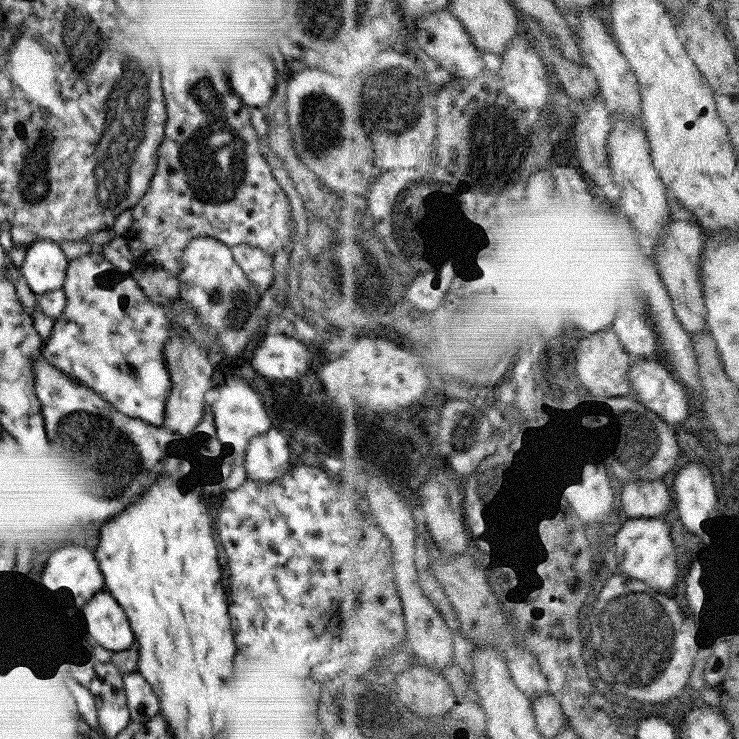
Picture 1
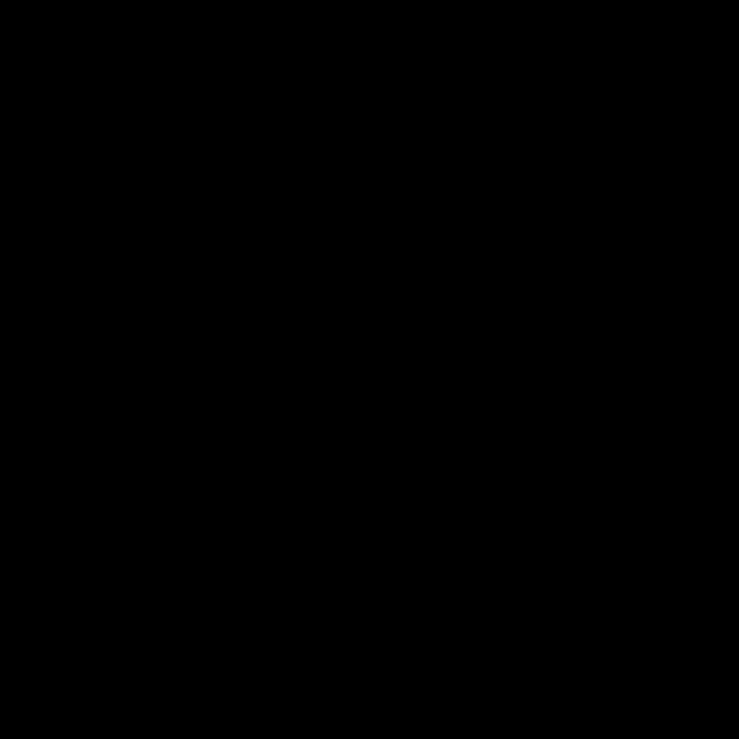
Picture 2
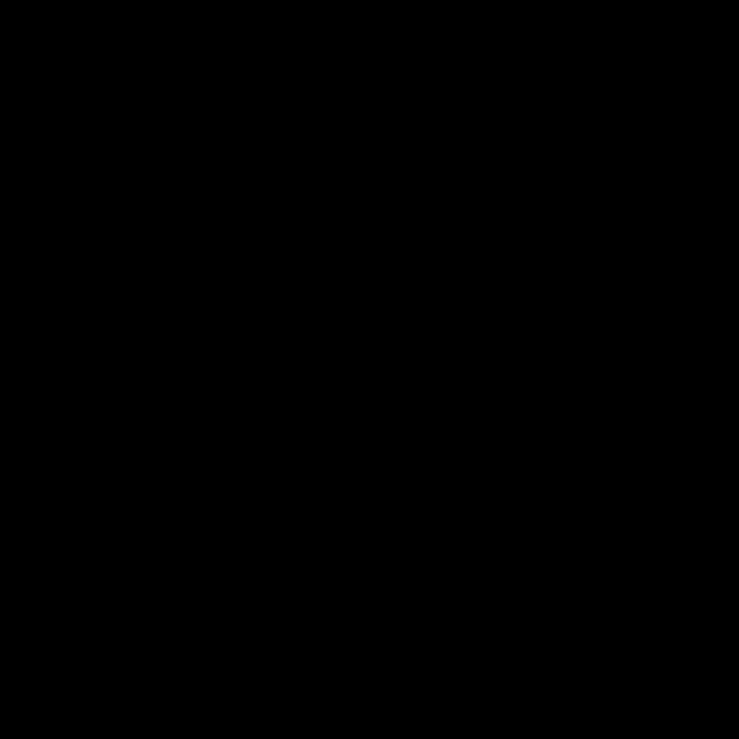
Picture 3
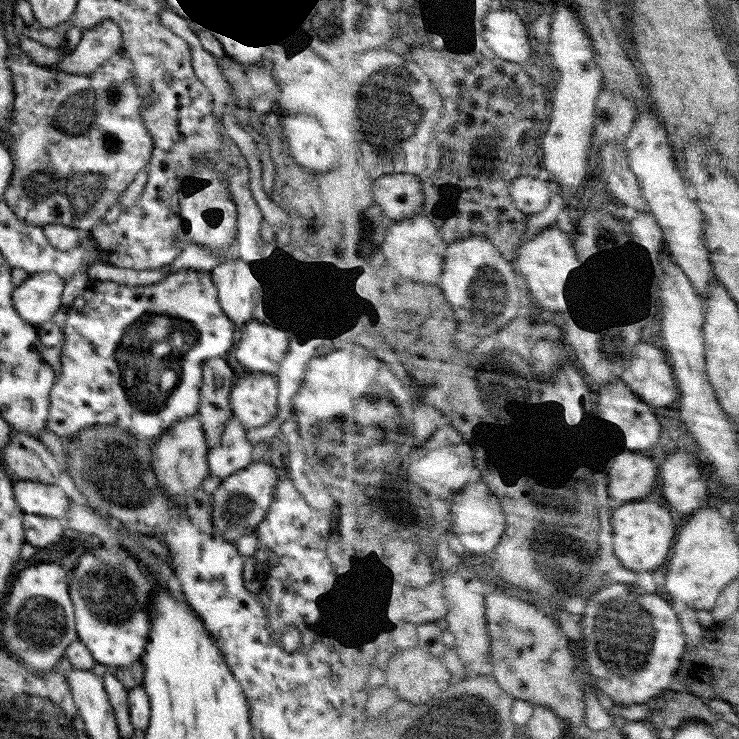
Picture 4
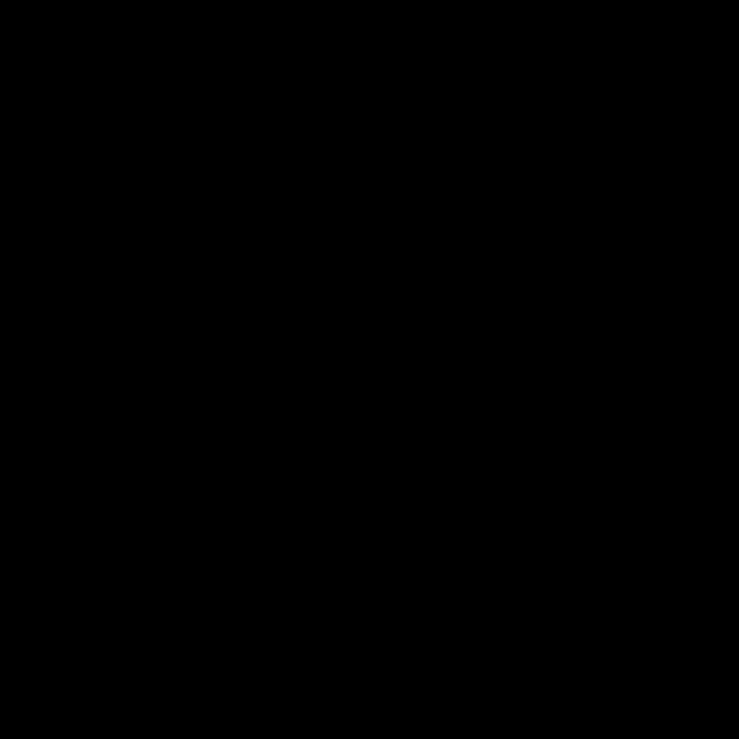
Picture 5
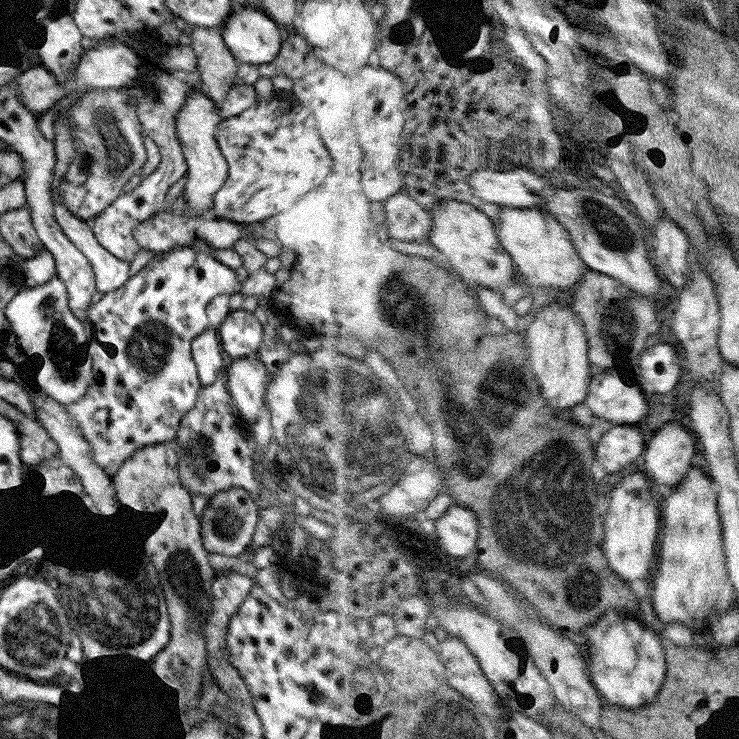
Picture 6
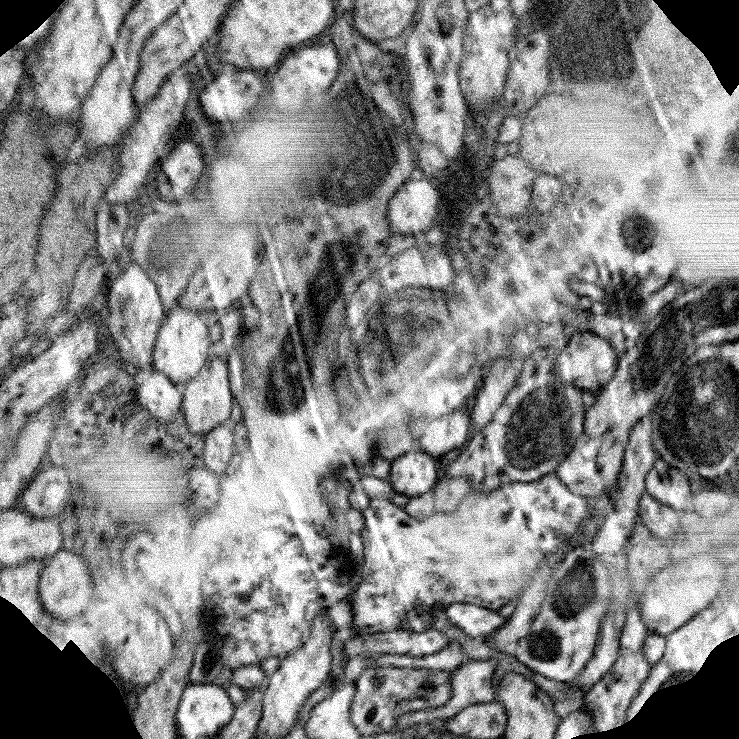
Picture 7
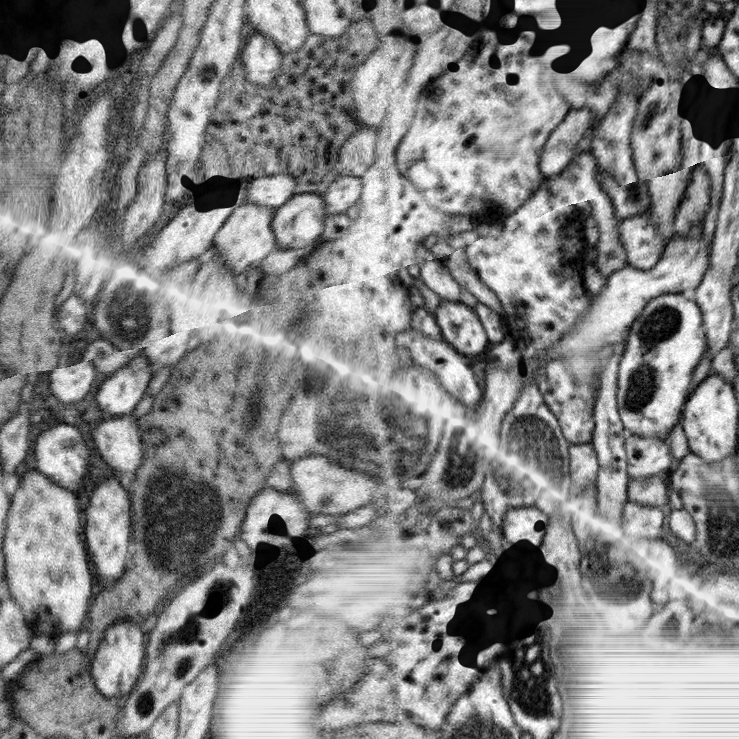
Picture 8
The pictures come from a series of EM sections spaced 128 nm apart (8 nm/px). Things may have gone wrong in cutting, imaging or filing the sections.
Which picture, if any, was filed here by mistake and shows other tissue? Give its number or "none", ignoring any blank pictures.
none

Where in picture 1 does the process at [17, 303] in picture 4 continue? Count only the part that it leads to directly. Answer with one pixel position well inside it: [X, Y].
[45, 265]

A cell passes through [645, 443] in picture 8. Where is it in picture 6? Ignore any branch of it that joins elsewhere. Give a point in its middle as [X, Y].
[35, 445]

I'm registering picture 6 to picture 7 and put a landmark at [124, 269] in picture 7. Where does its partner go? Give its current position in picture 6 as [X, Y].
[640, 258]

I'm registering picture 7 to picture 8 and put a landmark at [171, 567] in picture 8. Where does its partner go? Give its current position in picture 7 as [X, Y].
[373, 110]

